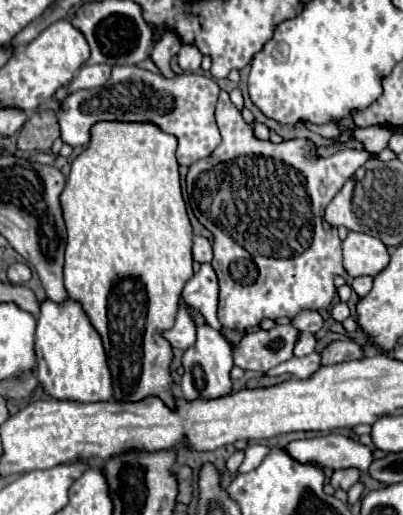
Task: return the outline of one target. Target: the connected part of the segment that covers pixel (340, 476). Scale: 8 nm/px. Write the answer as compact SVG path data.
M340 469L340 471L334 471L332 473L332 477L330 477L330 485L334 487L334 489L350 489L356 481L358 481L358 477L360 477L360 471L358 469Z

